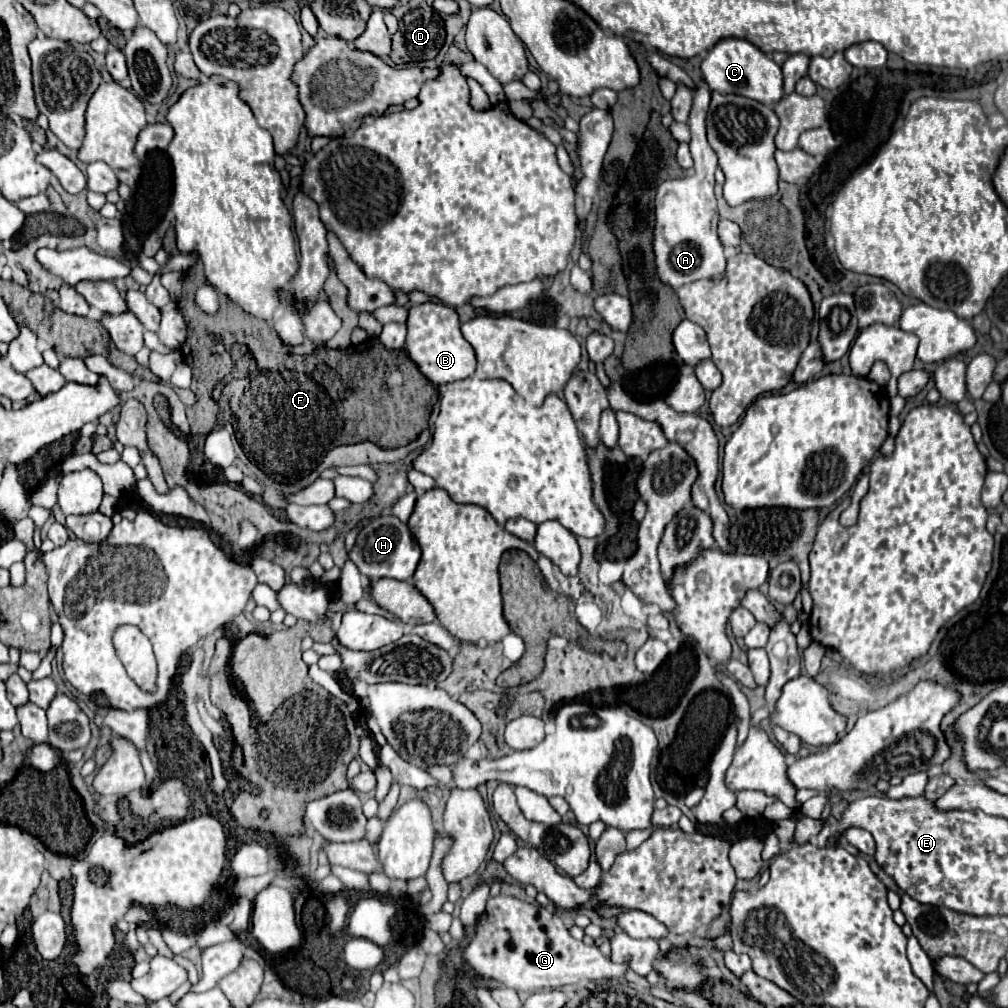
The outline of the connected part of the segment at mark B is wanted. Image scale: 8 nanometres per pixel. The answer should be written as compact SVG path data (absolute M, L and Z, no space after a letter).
M424 302L416 304L408 312L408 336L406 336L406 354L418 366L418 370L426 376L428 382L442 386L448 382L470 378L476 370L476 352L466 342L460 332L460 318L452 306Z

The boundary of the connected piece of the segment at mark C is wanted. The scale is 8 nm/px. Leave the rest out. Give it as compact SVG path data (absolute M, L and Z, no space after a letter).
M724 38L720 40L704 58L702 66L702 76L710 90L720 92L720 94L738 94L752 98L756 102L762 102L766 106L776 104L782 96L782 70L780 66L766 56L762 50L758 50L754 44L742 38Z

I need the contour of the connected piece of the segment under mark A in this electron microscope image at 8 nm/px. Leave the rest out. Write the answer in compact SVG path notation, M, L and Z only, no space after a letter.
M698 84L694 92L694 106L690 112L690 152L694 158L696 174L692 178L676 178L666 180L658 186L655 196L654 262L656 276L662 284L678 290L684 284L702 280L702 278L718 278L726 270L726 258L722 244L716 234L718 210L714 196L714 170L718 166L714 150L706 140L706 112L710 104L710 90L706 84Z

